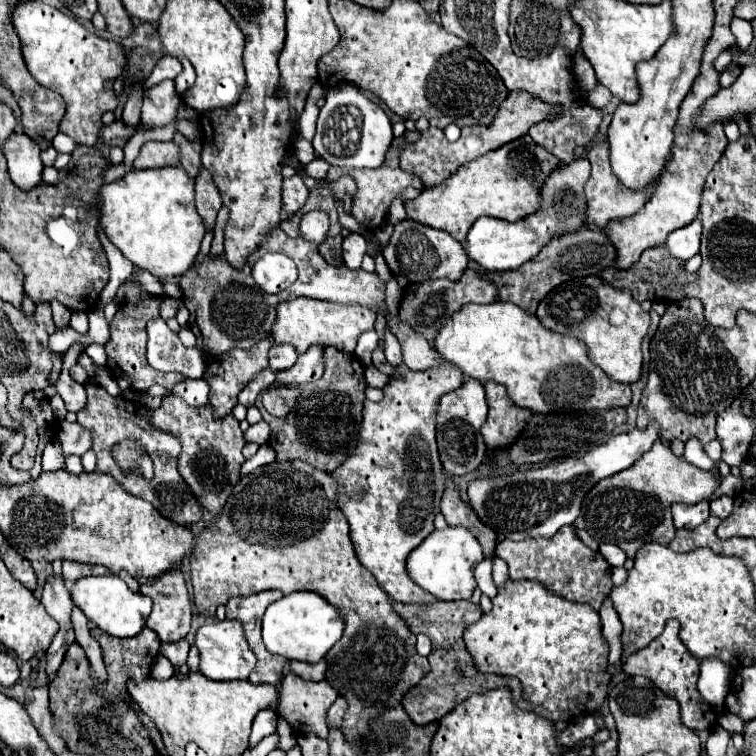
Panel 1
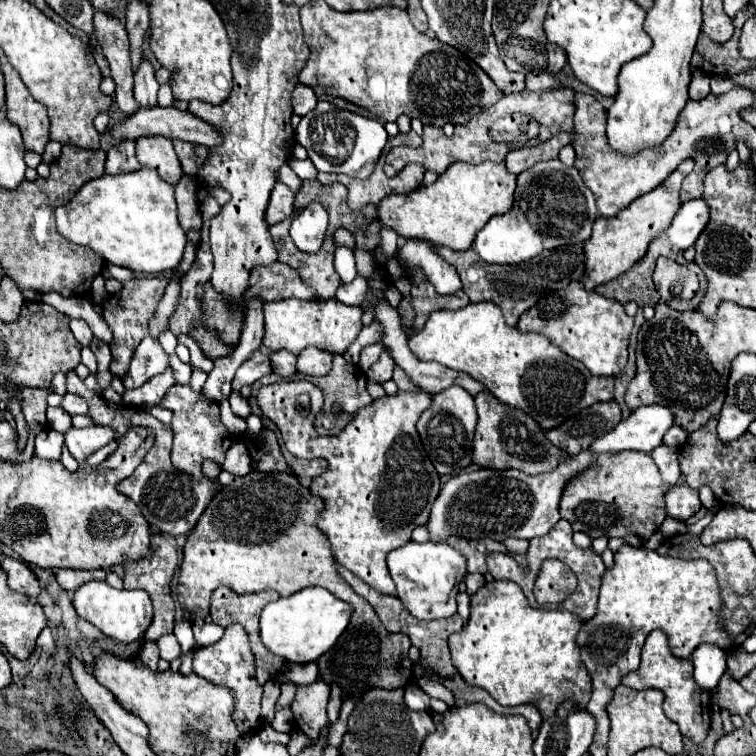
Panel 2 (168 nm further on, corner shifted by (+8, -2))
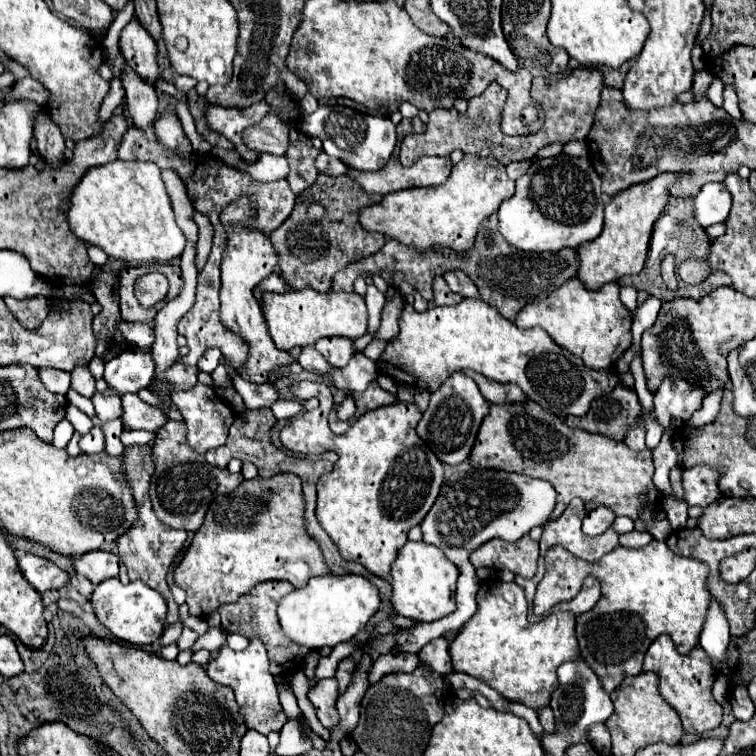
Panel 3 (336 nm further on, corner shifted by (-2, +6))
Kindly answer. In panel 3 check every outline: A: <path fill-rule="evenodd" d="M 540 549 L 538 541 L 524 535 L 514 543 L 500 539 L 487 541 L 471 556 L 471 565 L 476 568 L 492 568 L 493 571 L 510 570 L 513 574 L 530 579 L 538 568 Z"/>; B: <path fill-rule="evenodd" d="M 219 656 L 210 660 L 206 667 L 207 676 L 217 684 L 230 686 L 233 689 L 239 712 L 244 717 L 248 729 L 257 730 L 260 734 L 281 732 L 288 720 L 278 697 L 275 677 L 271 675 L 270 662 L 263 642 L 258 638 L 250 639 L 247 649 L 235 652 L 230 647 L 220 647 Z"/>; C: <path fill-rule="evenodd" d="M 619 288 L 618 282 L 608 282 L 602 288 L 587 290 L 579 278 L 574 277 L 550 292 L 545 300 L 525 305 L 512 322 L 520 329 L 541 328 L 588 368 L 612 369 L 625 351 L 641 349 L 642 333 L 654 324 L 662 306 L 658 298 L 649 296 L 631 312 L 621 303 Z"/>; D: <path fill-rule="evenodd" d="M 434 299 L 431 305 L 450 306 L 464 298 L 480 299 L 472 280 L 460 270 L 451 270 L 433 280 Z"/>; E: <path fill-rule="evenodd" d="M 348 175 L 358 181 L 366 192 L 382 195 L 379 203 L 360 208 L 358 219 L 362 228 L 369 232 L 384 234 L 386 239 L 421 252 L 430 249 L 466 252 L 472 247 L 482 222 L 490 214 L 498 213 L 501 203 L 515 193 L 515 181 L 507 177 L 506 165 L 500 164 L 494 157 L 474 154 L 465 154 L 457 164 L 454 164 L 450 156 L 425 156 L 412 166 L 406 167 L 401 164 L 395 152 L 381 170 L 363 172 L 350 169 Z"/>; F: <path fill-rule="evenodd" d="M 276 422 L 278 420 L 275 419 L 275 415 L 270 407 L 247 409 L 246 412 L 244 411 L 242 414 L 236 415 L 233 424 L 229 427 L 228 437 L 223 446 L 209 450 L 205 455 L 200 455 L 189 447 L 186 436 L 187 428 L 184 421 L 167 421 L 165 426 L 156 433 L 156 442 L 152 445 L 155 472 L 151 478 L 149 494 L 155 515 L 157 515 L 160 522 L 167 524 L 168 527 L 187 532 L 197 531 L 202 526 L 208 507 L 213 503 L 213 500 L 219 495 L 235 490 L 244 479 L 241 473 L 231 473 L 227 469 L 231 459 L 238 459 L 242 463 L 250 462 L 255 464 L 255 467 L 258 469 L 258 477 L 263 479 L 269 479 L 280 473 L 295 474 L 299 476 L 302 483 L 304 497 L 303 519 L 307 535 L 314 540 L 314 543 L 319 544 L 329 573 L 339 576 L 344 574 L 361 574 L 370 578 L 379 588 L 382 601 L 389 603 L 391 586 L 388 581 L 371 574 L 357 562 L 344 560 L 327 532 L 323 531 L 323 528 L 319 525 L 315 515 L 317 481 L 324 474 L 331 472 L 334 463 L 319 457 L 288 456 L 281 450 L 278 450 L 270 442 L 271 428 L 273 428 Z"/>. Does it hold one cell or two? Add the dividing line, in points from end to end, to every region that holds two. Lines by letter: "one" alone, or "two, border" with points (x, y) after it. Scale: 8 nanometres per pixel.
A: one
B: one
C: two, border (632, 312), (631, 330), (632, 347)
D: two, border (443, 275), (442, 277), (448, 287), (463, 298)
E: two, border (454, 164), (444, 182), (439, 185), (407, 187), (382, 195)
F: two, border (204, 455), (204, 458), (211, 465), (226, 469)

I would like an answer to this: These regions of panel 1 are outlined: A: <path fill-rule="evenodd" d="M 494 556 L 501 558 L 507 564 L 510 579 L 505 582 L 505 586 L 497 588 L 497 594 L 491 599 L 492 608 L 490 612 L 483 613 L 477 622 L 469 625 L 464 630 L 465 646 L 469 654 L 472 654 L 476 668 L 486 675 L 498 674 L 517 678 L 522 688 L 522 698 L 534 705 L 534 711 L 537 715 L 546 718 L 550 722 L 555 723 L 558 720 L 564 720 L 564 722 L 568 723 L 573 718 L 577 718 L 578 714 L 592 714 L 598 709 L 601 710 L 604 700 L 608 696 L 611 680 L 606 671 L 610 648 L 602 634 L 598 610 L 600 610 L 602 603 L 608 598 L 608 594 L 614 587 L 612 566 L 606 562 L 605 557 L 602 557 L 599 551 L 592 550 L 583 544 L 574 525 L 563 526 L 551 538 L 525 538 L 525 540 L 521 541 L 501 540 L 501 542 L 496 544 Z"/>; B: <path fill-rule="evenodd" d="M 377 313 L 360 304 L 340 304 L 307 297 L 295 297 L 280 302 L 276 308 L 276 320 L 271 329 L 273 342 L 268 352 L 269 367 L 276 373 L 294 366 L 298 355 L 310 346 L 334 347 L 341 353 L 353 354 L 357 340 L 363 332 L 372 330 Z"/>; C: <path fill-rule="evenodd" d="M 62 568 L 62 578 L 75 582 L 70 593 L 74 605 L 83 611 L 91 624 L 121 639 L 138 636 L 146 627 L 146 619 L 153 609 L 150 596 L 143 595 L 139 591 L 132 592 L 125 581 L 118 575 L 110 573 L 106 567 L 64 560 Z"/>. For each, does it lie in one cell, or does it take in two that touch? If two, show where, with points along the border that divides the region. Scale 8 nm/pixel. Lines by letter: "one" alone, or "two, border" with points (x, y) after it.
A: two, border (510, 579), (530, 579), (536, 581), (555, 595), (578, 603), (587, 603), (597, 611)
B: two, border (273, 343), (289, 343), (298, 354)
C: two, border (109, 572), (80, 577), (75, 582)

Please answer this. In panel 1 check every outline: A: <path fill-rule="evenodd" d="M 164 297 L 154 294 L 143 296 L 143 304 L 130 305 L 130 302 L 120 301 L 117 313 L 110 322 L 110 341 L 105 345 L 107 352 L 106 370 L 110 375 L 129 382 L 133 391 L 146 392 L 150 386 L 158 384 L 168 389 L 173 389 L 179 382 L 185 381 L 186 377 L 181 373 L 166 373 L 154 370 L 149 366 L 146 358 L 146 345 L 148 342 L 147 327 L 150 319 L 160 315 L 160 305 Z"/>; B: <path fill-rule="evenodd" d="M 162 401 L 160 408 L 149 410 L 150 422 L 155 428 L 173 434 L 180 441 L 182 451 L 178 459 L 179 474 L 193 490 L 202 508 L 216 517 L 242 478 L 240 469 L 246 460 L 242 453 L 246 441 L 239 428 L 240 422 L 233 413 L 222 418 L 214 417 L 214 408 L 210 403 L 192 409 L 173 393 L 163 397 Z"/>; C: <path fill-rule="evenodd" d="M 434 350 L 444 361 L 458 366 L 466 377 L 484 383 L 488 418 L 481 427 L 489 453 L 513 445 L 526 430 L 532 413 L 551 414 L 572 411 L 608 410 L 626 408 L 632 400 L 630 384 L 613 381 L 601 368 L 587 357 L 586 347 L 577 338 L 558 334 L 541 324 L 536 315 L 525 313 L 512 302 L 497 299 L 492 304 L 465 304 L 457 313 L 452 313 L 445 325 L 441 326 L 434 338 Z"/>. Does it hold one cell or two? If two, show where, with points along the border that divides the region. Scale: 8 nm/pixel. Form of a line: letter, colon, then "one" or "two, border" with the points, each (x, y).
A: one
B: one
C: two, border (483, 382), (500, 383), (516, 405), (532, 412)

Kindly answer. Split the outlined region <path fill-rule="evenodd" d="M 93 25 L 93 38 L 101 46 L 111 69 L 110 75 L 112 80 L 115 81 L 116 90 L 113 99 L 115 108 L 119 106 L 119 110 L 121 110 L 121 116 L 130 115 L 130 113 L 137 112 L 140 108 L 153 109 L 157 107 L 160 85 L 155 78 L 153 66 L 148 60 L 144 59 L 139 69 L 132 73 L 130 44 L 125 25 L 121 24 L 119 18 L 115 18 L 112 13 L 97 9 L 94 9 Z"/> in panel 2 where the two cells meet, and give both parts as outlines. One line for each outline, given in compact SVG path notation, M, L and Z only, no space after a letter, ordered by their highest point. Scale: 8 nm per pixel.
M94 9L93 25L93 38L101 46L115 81L115 108L119 106L121 116L137 112L140 107L133 92L134 73L130 65L130 44L125 25L112 13L97 9Z
M144 59L139 69L134 72L133 92L138 107L144 109L157 107L159 88L152 64Z

